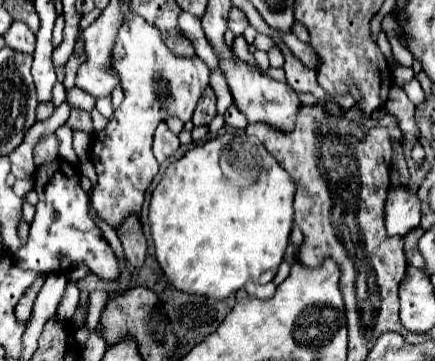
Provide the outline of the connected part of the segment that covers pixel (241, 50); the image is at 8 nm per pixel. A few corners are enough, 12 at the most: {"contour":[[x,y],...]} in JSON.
{"contour":[[235,37],[233,53],[247,65],[259,67],[245,37]]}

